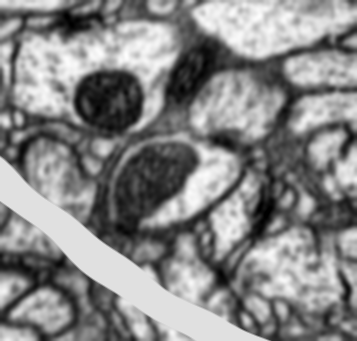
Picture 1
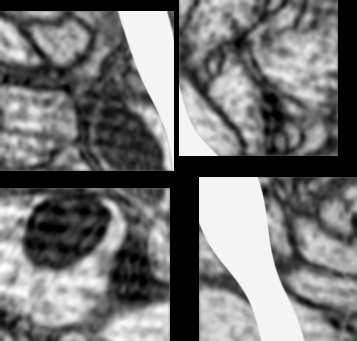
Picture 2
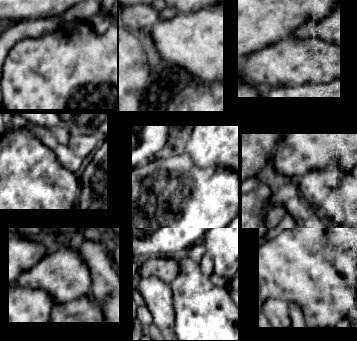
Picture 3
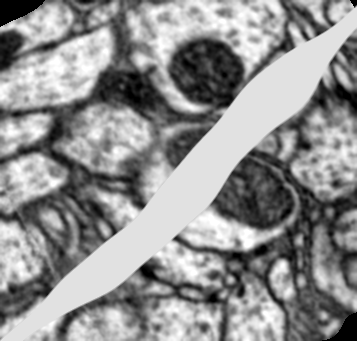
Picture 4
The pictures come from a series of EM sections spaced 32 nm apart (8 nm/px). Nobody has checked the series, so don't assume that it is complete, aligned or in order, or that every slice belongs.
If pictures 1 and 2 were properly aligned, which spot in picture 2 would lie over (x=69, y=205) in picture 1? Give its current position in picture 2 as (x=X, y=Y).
(x=51, y=116)

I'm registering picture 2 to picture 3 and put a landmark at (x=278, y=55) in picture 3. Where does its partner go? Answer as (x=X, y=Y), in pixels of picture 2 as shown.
(x=311, y=291)

